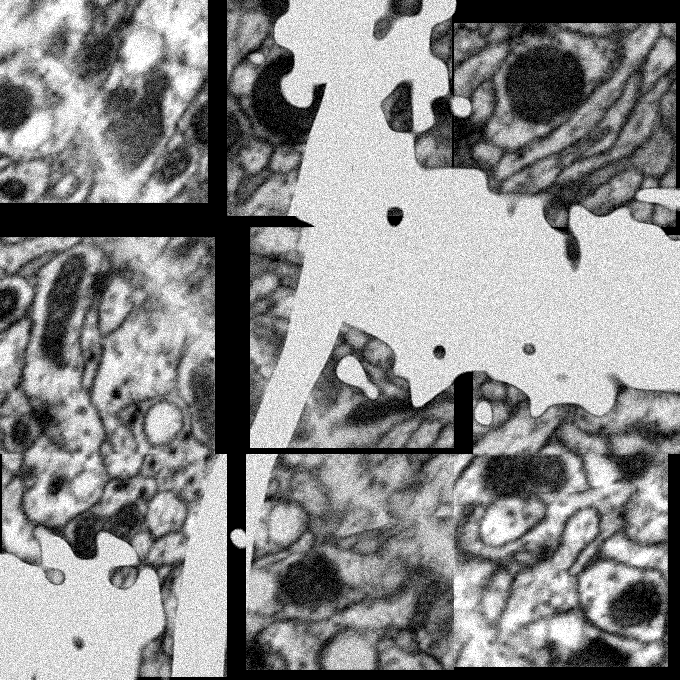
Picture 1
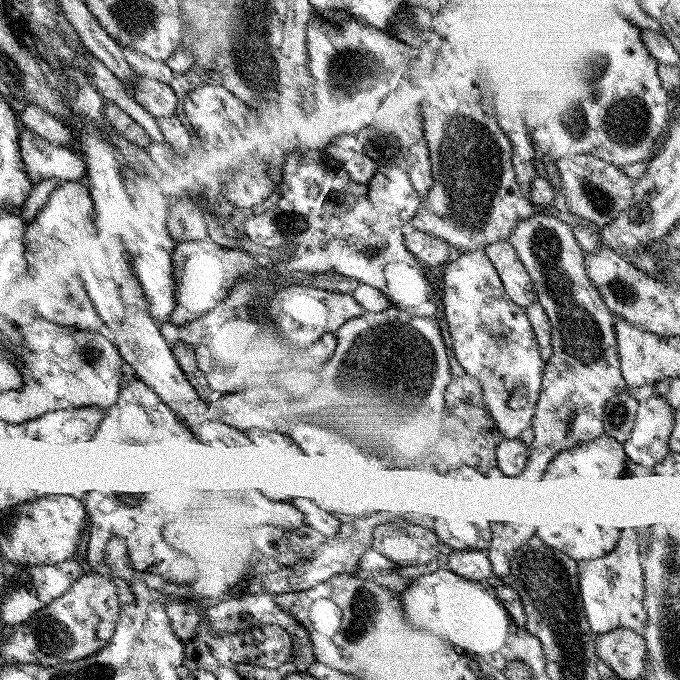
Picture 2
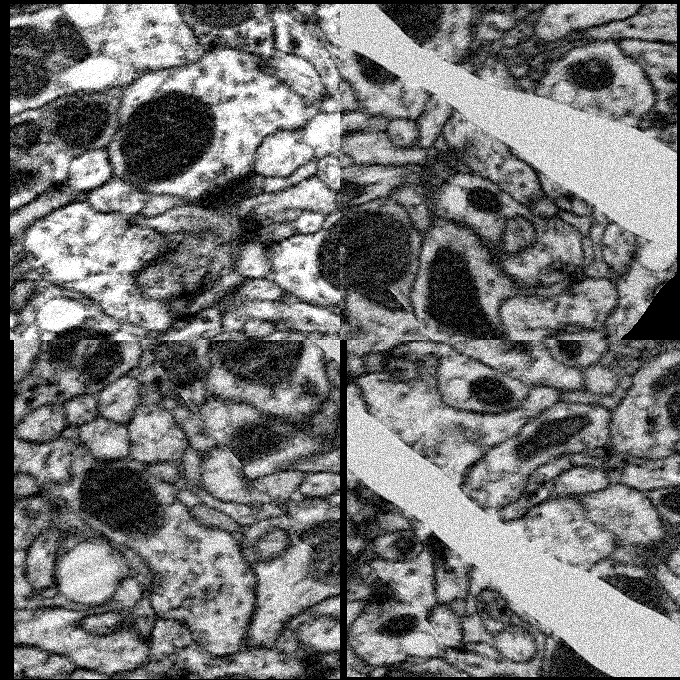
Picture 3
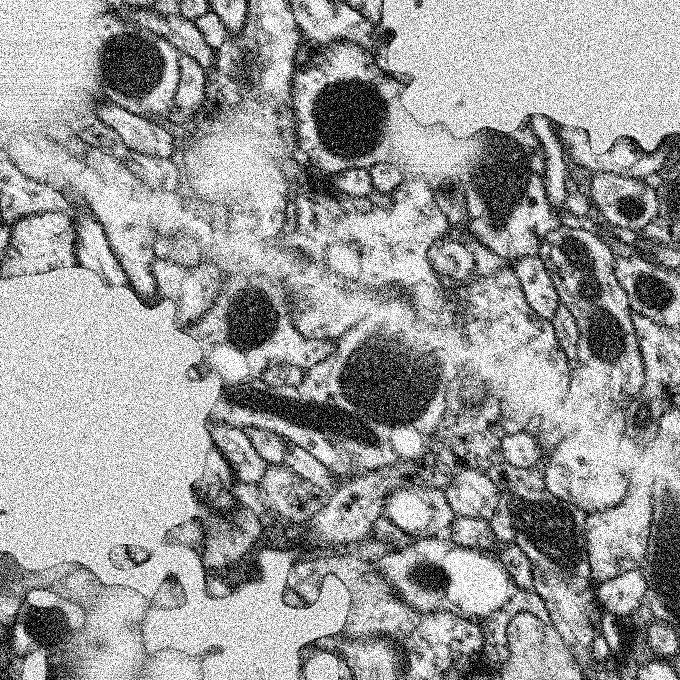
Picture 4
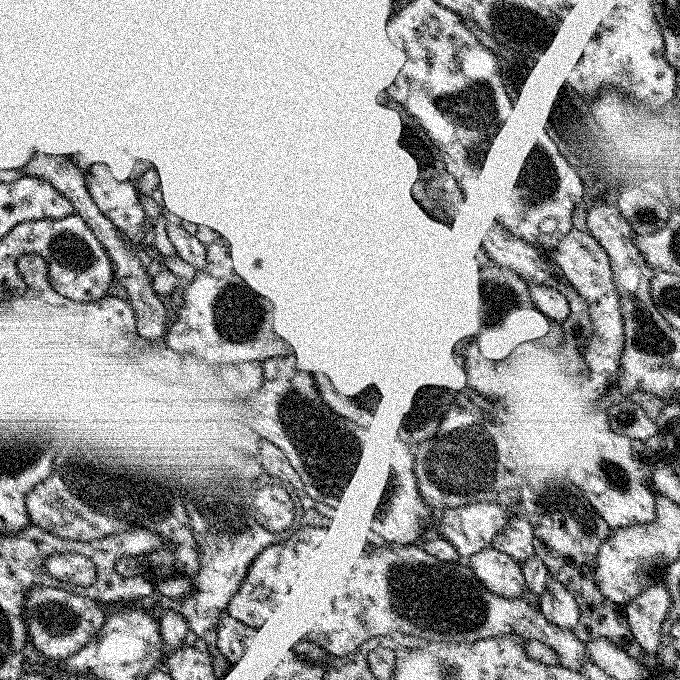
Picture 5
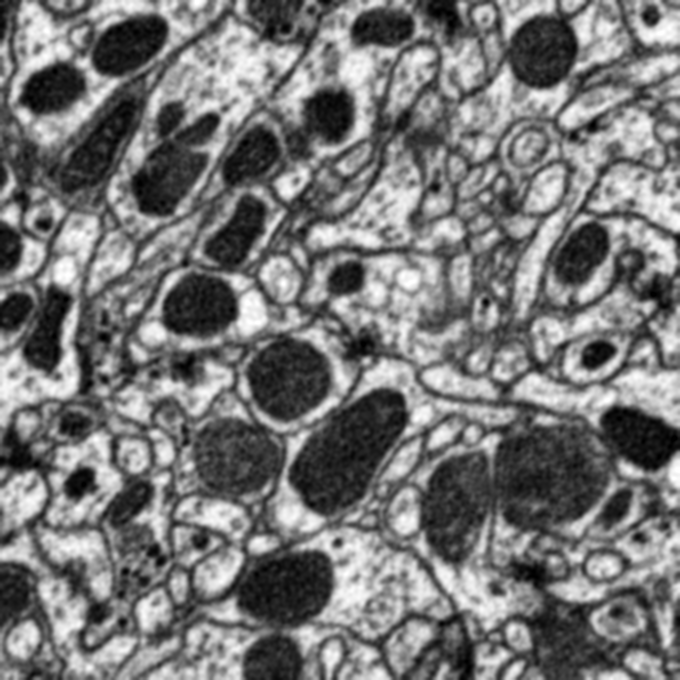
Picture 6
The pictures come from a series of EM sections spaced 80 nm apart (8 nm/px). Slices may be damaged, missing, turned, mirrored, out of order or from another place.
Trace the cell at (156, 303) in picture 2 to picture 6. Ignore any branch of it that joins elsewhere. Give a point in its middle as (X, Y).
(550, 186)

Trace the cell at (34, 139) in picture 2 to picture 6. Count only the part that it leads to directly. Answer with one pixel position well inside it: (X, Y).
(668, 197)

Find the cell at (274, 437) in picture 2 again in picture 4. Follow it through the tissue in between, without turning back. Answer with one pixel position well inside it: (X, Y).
(270, 448)

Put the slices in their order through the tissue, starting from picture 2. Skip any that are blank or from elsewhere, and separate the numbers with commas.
2, 4, 1, 3, 5, 6

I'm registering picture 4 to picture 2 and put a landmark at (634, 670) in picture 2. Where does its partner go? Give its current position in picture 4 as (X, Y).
(640, 615)

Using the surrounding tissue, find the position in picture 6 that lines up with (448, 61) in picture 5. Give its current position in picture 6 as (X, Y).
(204, 75)

